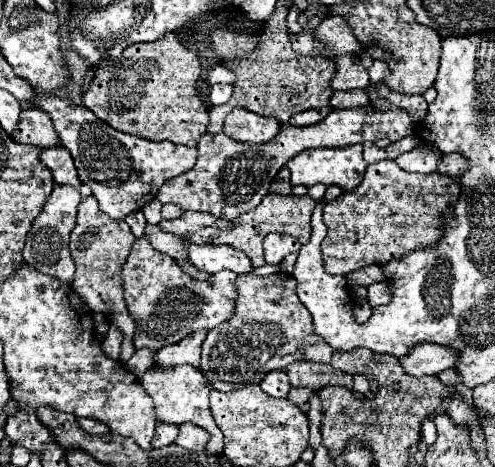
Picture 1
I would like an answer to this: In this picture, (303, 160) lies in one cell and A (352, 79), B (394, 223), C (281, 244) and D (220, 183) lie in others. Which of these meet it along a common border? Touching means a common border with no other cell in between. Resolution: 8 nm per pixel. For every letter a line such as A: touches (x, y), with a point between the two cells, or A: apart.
A: apart
B: touches (359, 182)
C: apart
D: touches (322, 147)

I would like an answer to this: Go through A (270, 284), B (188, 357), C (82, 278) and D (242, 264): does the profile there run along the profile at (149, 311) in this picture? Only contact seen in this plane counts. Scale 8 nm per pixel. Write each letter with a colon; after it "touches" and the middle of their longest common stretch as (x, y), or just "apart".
A: touches (234, 307)
B: touches (182, 339)
C: touches (124, 297)
D: touches (228, 270)

